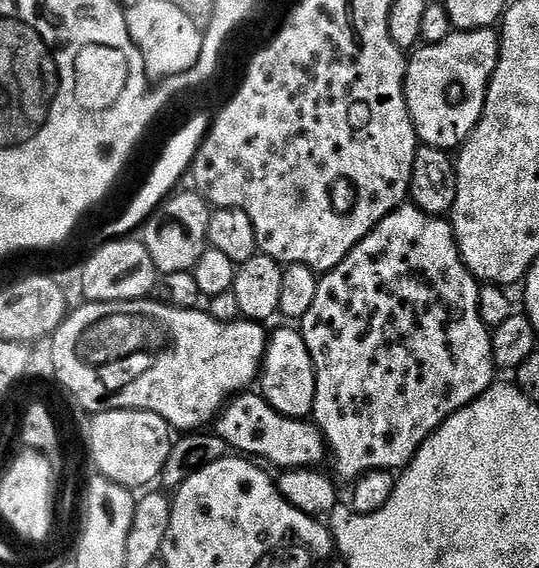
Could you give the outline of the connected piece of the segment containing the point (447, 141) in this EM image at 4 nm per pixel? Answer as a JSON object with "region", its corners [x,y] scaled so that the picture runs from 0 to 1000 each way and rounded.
{"region":[[[920,49],[840,55],[824,72],[787,83],[757,102],[751,180],[776,250],[783,257],[840,266],[861,255],[896,202],[907,143],[929,95],[929,67]]]}

